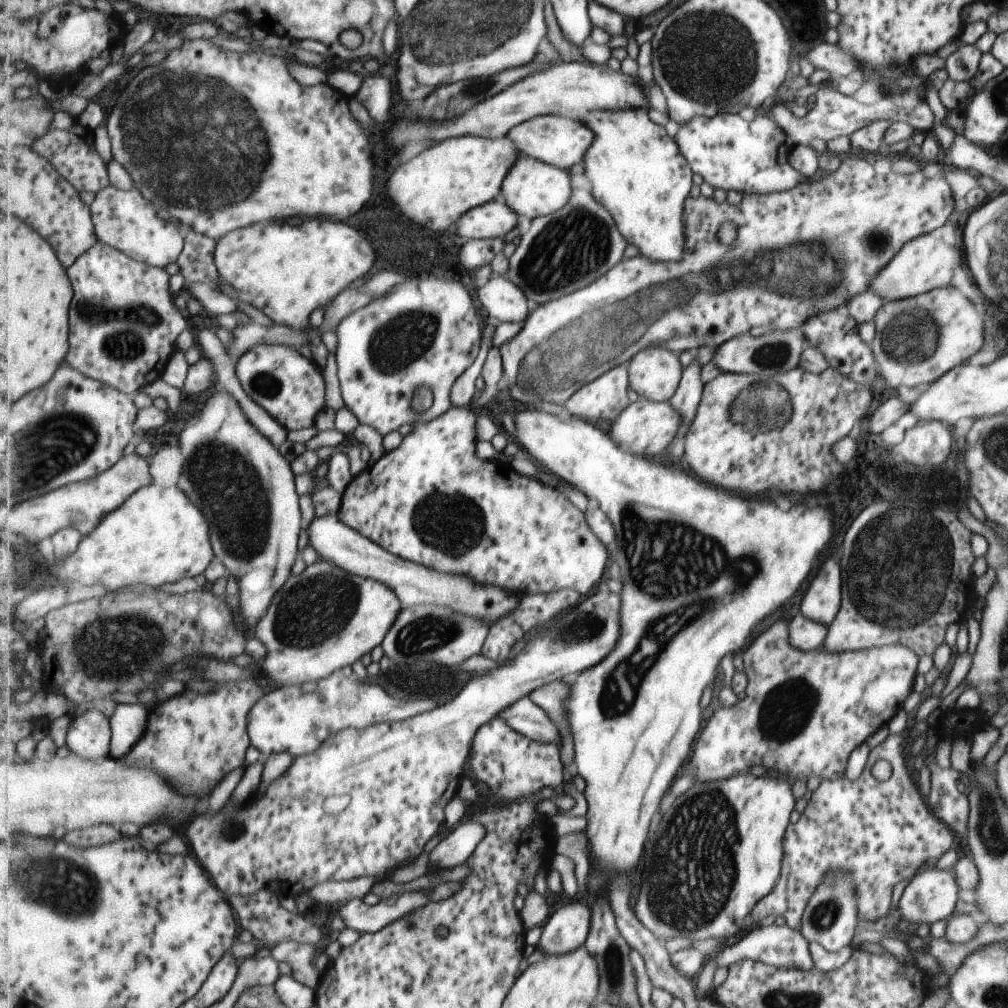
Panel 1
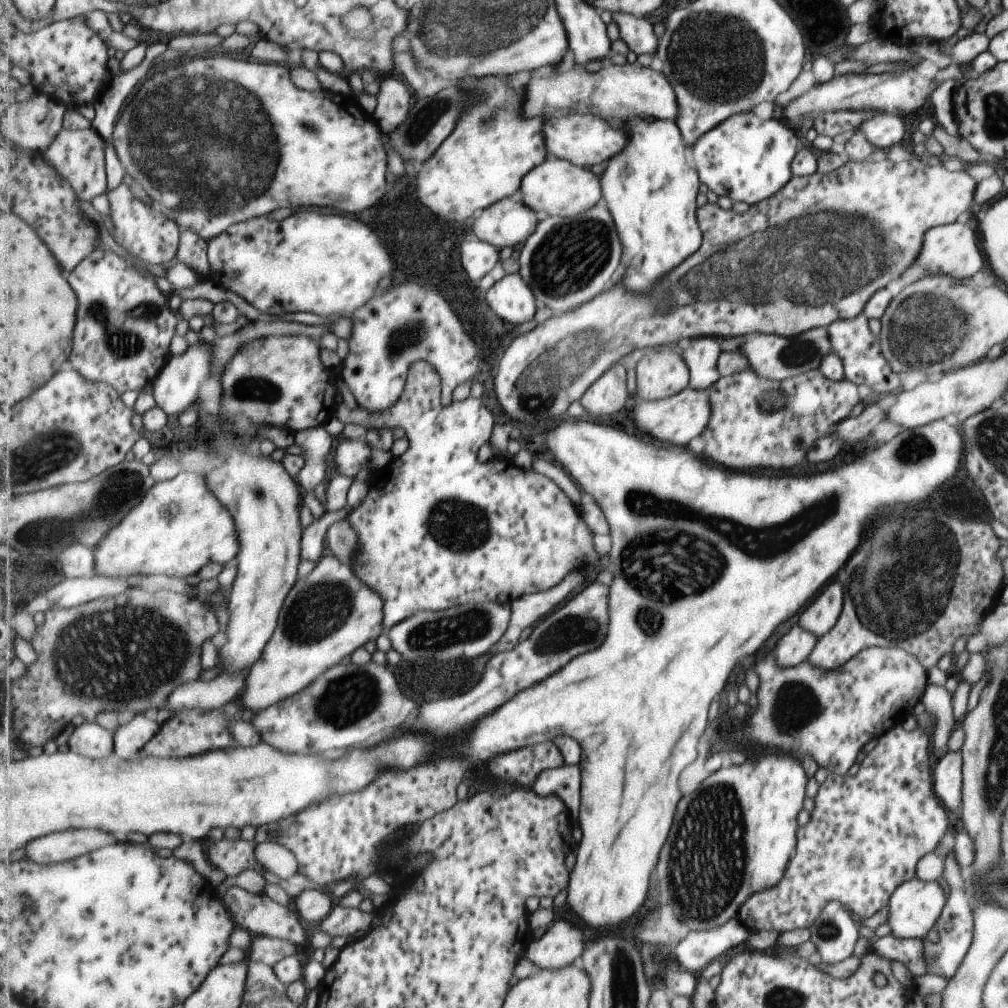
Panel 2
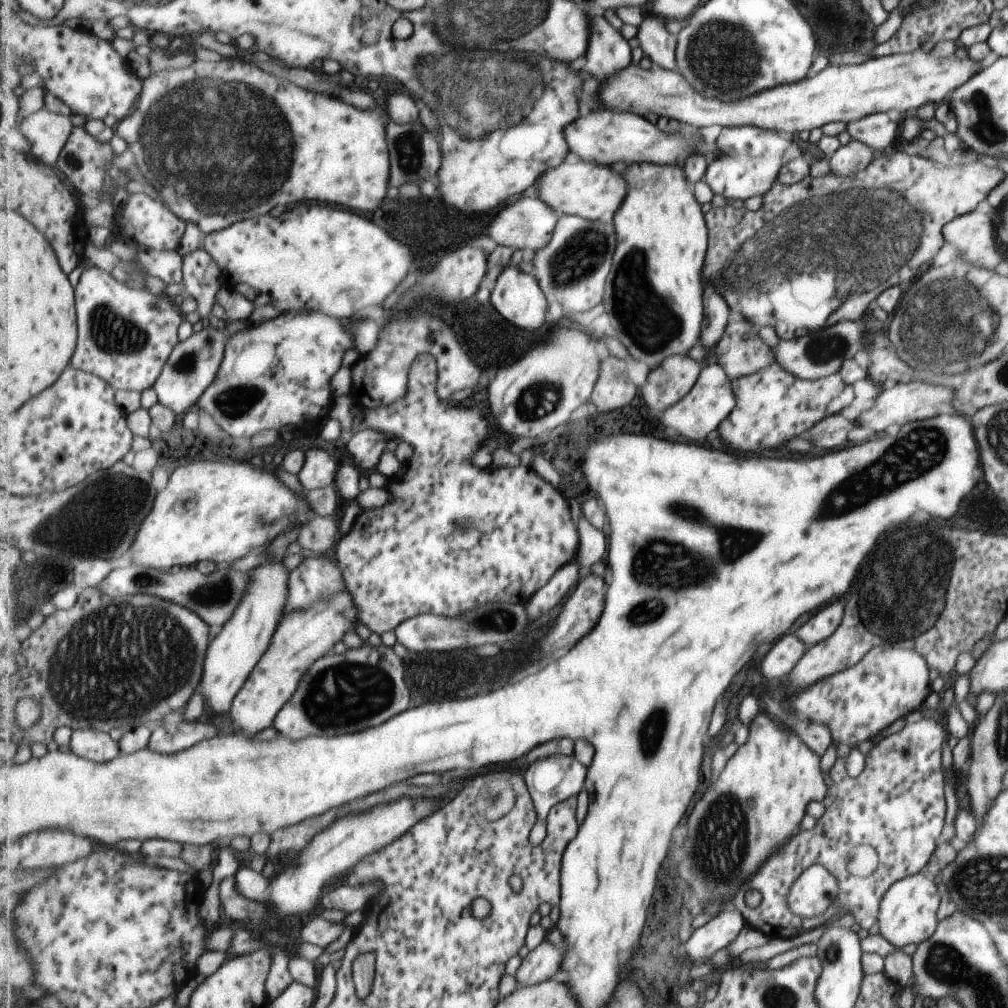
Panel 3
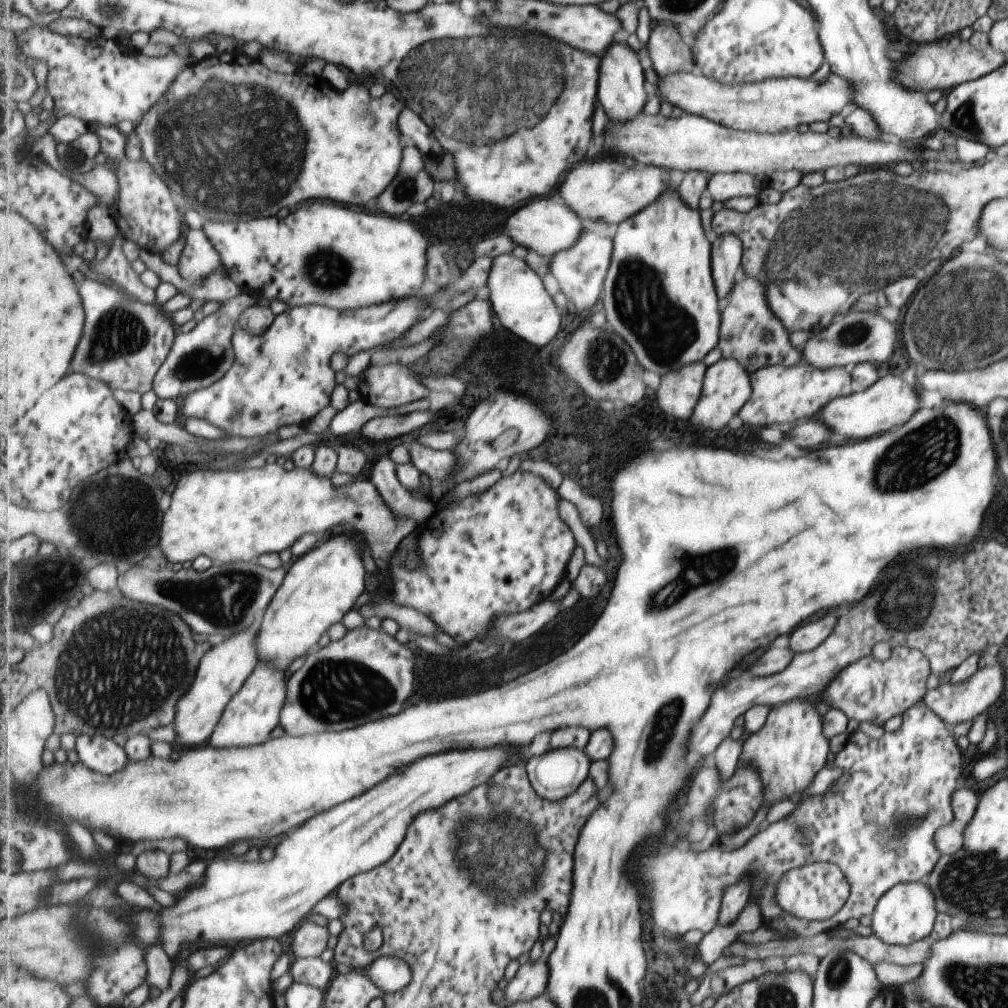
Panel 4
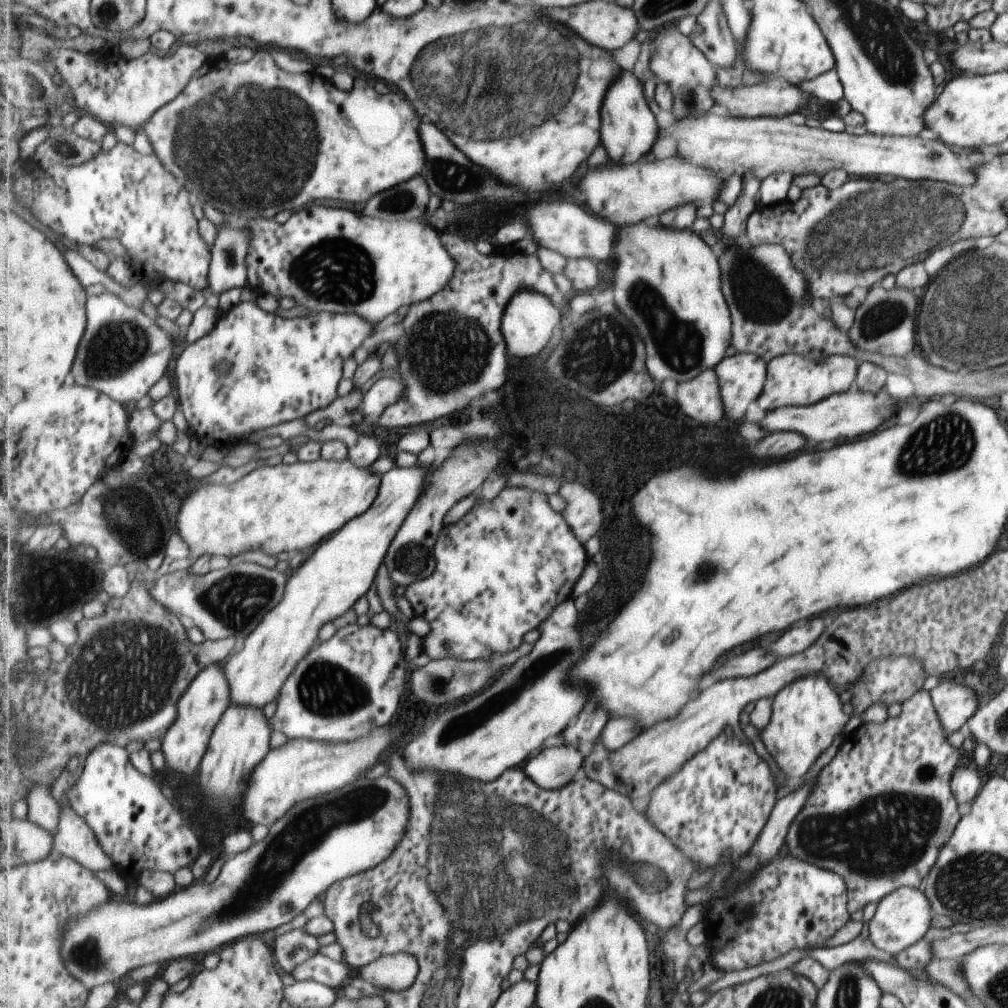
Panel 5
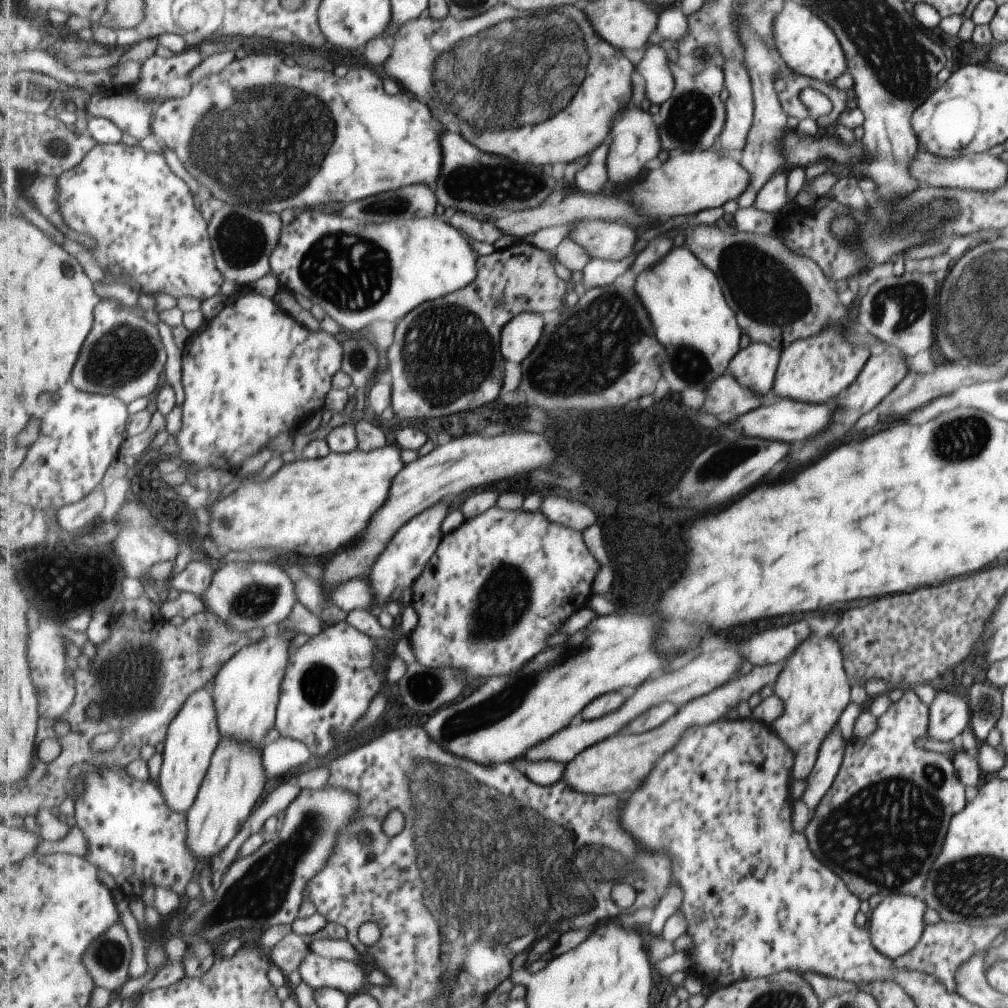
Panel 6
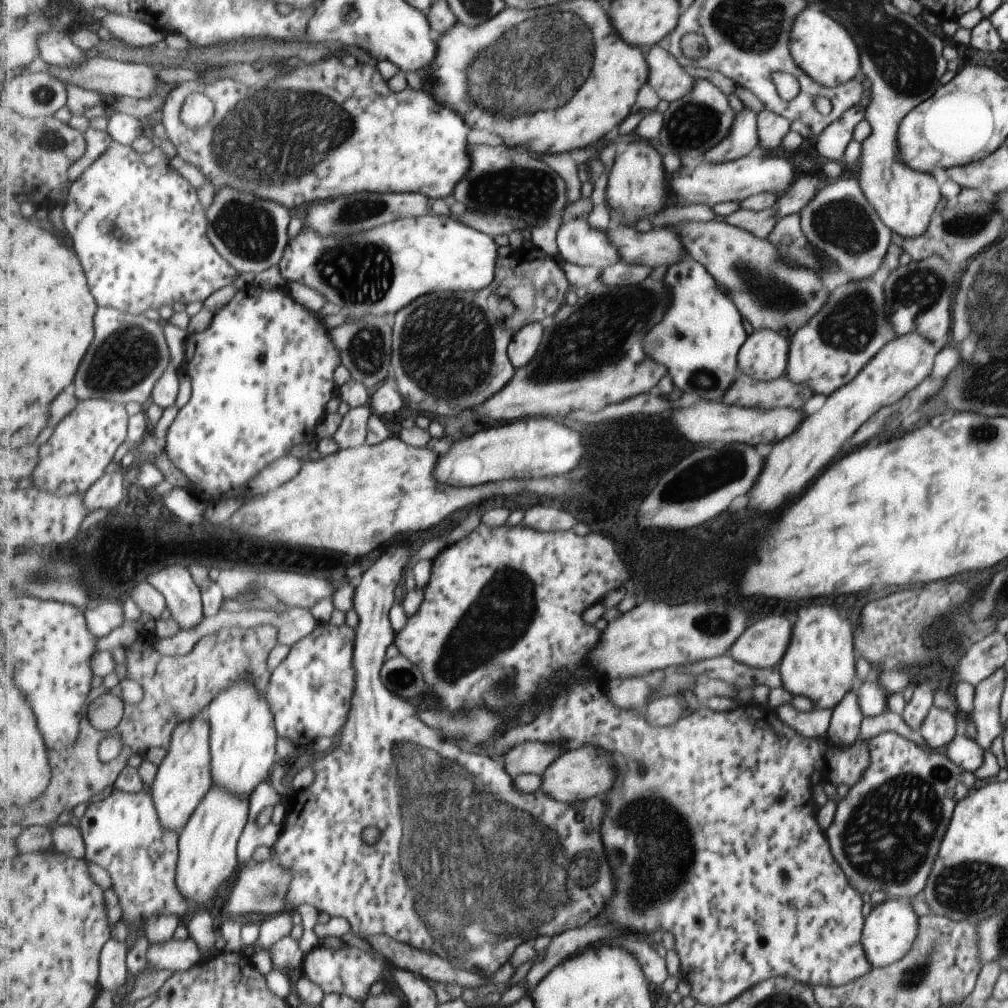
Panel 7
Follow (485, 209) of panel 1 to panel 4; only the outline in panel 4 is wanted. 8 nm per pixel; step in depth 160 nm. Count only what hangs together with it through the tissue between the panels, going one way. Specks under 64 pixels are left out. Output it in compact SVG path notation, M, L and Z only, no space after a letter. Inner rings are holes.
M561 196L533 199L527 206L517 210L506 221L504 232L509 234L516 244L522 245L528 251L539 252L543 256L553 258L563 250L569 250L583 236L582 217Z

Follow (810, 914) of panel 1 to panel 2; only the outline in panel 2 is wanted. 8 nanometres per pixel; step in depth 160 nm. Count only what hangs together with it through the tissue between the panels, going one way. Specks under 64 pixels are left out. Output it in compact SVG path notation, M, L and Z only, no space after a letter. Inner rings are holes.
M839 902L827 903L809 928L808 941L817 946L816 959L823 964L837 964L853 956L857 928L849 918L849 910Z

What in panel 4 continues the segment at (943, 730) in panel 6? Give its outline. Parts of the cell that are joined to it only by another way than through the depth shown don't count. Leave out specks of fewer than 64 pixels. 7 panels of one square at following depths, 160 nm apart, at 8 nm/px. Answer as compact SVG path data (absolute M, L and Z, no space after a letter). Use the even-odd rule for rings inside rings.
M995 662L991 666L977 668L965 681L941 684L935 689L927 690L927 695L923 696L922 700L926 702L931 712L954 727L959 723L972 720L989 708L999 698L1001 690L1003 690L1003 666Z

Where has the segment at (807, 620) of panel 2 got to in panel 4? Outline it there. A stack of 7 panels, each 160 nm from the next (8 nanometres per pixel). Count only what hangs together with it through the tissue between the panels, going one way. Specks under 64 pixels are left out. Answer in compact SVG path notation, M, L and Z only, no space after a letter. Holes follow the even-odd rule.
M827 614L827 616L819 618L819 620L801 624L799 628L795 628L795 632L791 632L789 648L795 654L795 652L805 652L805 650L811 650L811 648L819 646L831 634L833 624L835 624L833 614Z

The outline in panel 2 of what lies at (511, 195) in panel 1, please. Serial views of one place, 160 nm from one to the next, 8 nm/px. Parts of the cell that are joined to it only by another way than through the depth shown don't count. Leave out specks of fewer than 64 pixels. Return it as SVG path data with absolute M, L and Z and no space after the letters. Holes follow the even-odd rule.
M549 155L547 160L533 168L521 184L522 200L535 212L546 216L573 217L585 214L595 208L603 199L601 176L593 174L589 168L577 166L569 160Z

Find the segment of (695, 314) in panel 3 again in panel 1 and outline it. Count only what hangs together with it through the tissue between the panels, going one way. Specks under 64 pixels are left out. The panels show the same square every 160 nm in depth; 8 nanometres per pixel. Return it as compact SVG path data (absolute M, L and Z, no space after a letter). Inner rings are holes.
M645 107L597 110L587 113L581 122L594 133L594 143L583 161L594 198L607 204L623 237L639 246L641 255L651 261L680 259L687 240L682 222L693 174L676 142L649 118Z

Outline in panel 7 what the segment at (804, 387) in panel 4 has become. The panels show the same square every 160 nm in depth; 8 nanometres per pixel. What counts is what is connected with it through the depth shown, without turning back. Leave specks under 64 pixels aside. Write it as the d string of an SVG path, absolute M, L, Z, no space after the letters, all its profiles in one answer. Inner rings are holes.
M871 280L847 282L837 286L827 300L827 308L819 310L805 327L789 340L789 358L784 376L793 384L808 386L817 401L826 398L850 382L891 339L890 324L883 312L881 284Z

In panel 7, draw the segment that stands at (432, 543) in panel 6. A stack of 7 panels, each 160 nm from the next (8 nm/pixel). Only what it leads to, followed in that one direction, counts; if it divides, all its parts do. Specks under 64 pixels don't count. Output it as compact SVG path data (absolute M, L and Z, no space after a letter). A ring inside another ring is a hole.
M405 540L401 544L395 543L395 546L391 546L361 574L354 596L354 610L359 616L359 623L356 628L354 656L356 686L351 712L339 736L338 748L336 747L324 758L312 764L316 770L315 782L309 788L295 790L294 794L288 798L285 826L279 828L282 835L273 849L281 864L294 872L294 879L287 895L291 908L310 904L319 912L327 913L331 918L346 918L351 923L352 933L361 939L369 938L373 934L386 934L414 949L448 959L454 967L476 972L485 979L493 979L496 972L508 960L511 960L521 943L533 941L537 936L544 934L553 939L566 930L585 926L590 920L601 916L610 906L610 902L616 895L616 876L611 870L610 858L607 856L605 841L602 839L602 824L608 811L608 804L604 796L573 804L563 803L551 798L544 788L534 793L522 793L514 785L514 778L507 772L499 758L490 757L487 752L466 750L463 746L449 740L441 740L441 732L427 726L419 718L417 708L411 702L403 700L403 697L399 698L388 688L382 679L382 668L387 660L385 652L391 644L394 644L397 633L390 621L390 610L397 600L395 598L397 584L402 583L407 564L413 558L411 548L404 542ZM367 826L375 826L380 830L379 839L371 846L365 844L361 838Z

